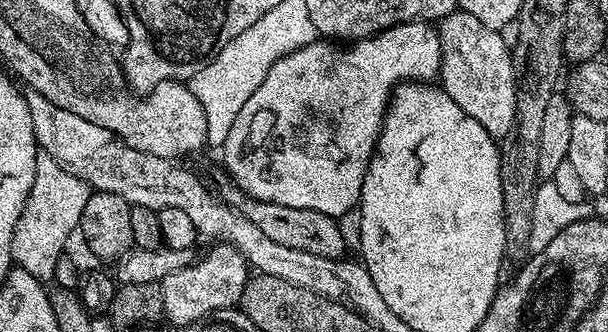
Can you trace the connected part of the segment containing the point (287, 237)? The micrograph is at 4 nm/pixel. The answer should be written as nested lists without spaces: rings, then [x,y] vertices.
[[[227,180],[220,190],[218,197],[227,205],[233,207],[245,220],[249,220],[258,230],[265,232],[269,240],[277,240],[277,244],[285,244],[285,248],[301,248],[301,252],[313,252],[313,256],[325,256],[326,258],[344,257],[347,242],[339,231],[340,223],[334,218],[325,216],[325,212],[313,212],[301,208],[285,208],[281,204],[273,204],[248,198],[247,193],[234,182]]]

